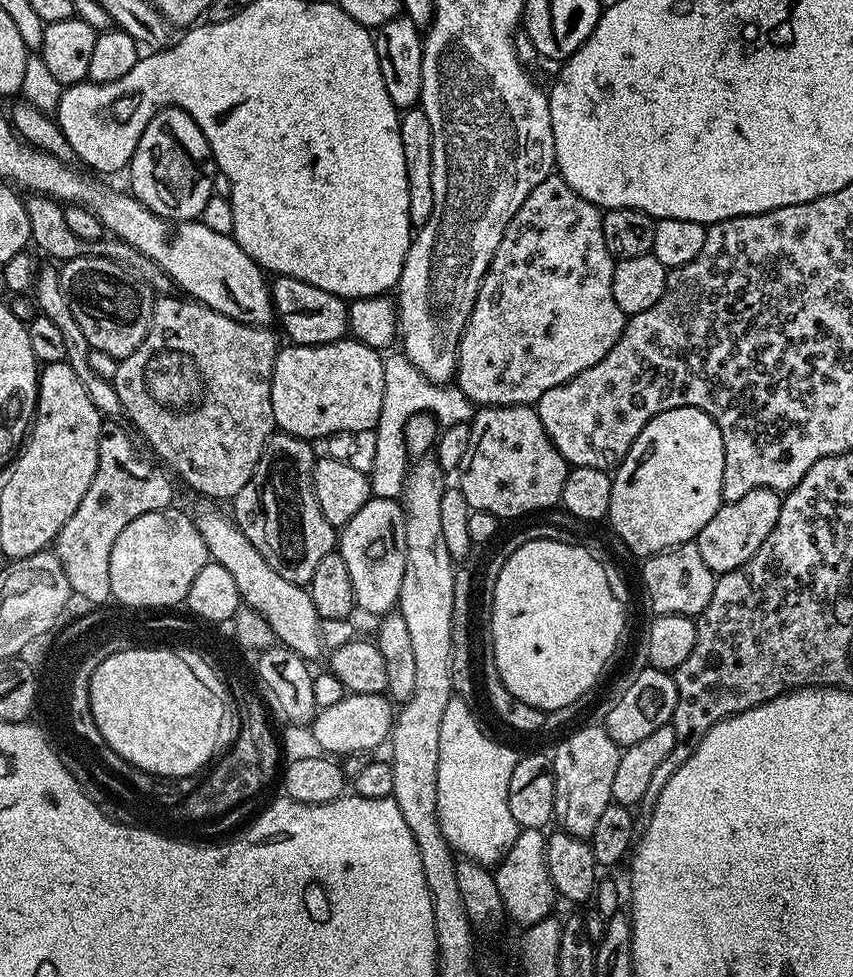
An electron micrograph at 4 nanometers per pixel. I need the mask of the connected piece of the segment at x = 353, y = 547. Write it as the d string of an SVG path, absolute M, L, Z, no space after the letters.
M372 496L366 506L350 522L339 529L338 551L350 570L352 589L359 611L373 612L376 618L399 605L400 592L396 580L404 577L406 566L406 522L399 499Z

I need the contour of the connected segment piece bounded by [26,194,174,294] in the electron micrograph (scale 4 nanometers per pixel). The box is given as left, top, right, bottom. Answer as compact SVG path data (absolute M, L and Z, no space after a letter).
M32 194L27 197L28 213L30 214L30 230L32 231L31 243L37 244L42 251L48 256L53 256L59 262L67 262L78 258L79 256L101 256L102 258L110 258L123 264L125 268L131 270L135 275L139 276L153 293L168 294L173 291L174 285L172 279L157 266L153 260L146 258L146 254L142 254L138 250L134 250L134 246L130 246L126 242L115 238L105 238L103 240L83 240L77 238L66 227L66 218L64 217L64 209L58 200L52 199L51 196L42 196Z

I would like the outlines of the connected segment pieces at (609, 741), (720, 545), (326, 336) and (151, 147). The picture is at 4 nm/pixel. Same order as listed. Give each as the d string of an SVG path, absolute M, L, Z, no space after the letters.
M596 724L570 733L557 746L556 753L550 756L552 773L556 779L554 816L572 838L591 837L598 818L605 812L606 806L613 803L614 773L618 771L622 749L614 742L614 738L610 738L607 728Z
M759 488L750 490L737 500L721 503L720 509L702 526L702 530L696 536L694 543L698 546L698 554L702 554L702 562L710 566L714 573L729 572L738 566L742 566L766 542L770 530L778 522L780 513L781 493L772 488Z
M276 276L271 281L272 310L275 319L280 320L287 338L293 344L329 344L345 339L348 331L349 301L340 296L330 294L326 290L318 290L318 286L310 286L310 282L302 282L298 278Z
M164 108L146 126L132 155L126 176L132 179L131 195L141 200L156 216L167 220L194 220L214 194L212 180L217 174L212 148L202 130L180 108Z

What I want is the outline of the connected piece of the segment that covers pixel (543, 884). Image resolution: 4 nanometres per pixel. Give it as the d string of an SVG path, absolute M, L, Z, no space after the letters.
M525 828L521 830L516 839L516 844L495 865L494 875L498 894L502 894L504 911L507 917L519 926L527 926L542 921L547 916L553 915L552 896L554 885L548 877L548 857L545 845L540 845L545 833L538 828Z

